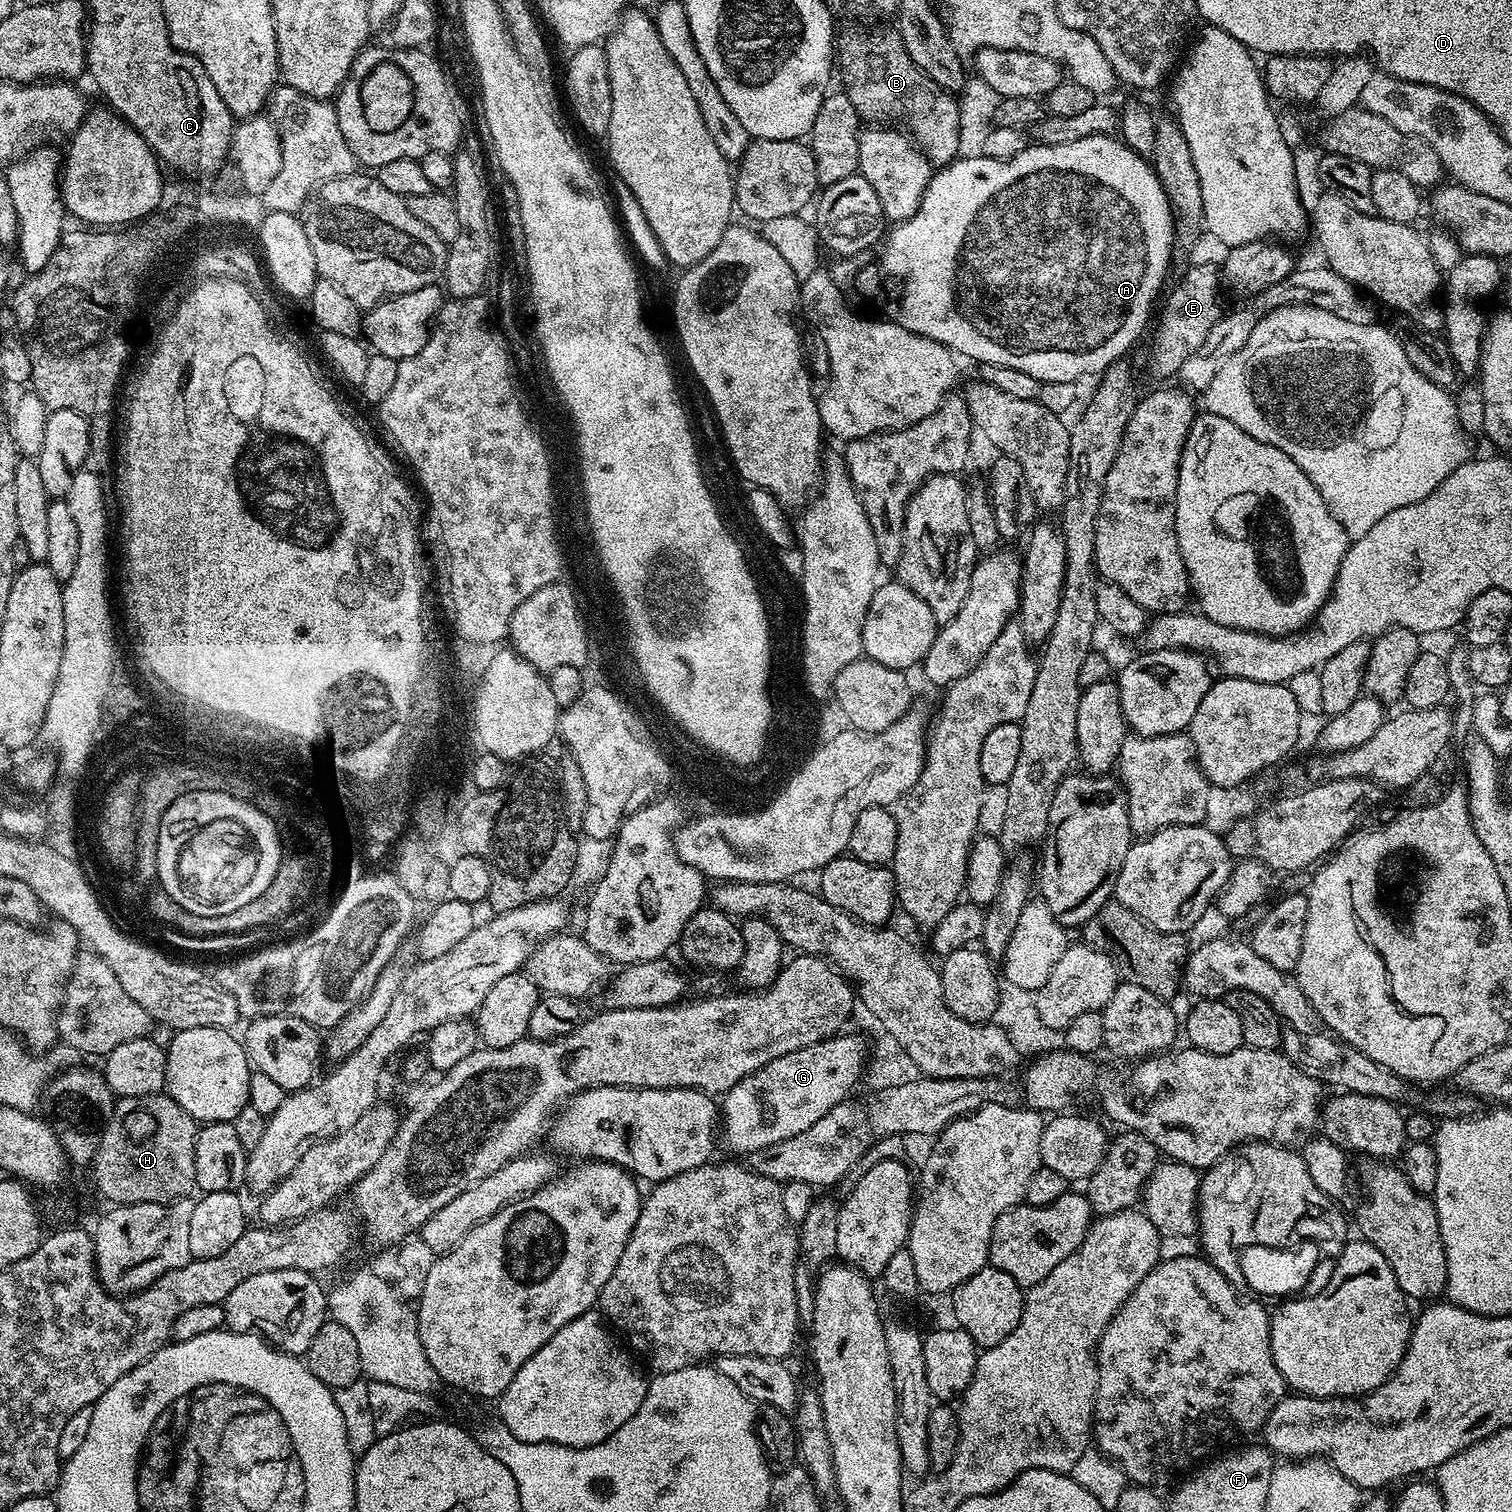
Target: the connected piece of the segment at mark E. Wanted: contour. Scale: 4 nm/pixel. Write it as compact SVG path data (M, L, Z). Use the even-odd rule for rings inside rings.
M1196 264L1176 284L1176 289L1168 296L1164 309L1160 312L1160 321L1156 324L1156 341L1152 344L1152 376L1156 382L1164 382L1167 376L1175 377L1182 362L1206 342L1206 334L1214 322L1222 315L1220 308L1220 288L1222 276L1212 264Z

